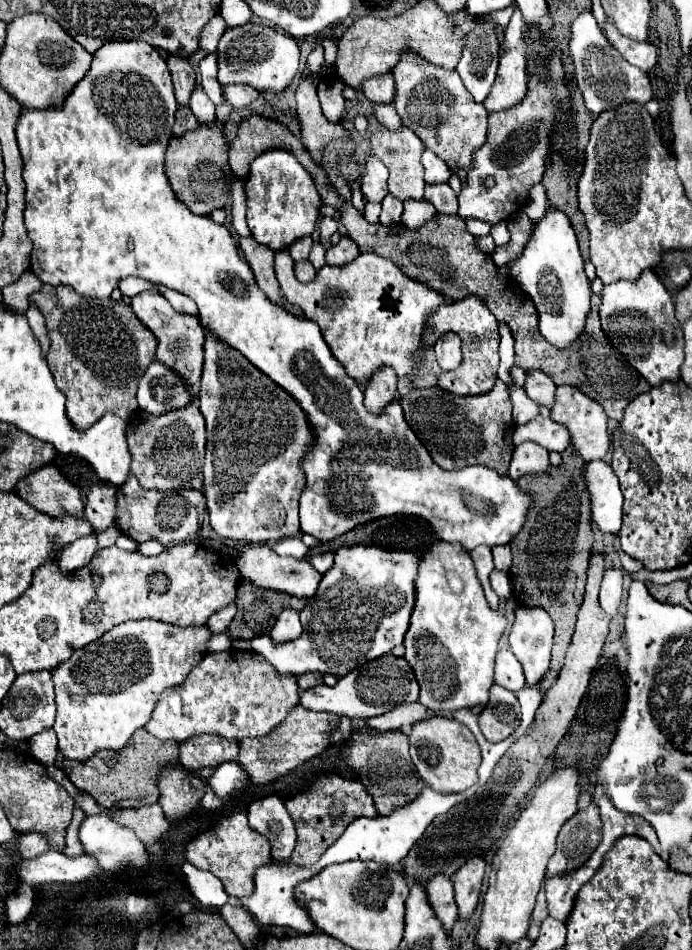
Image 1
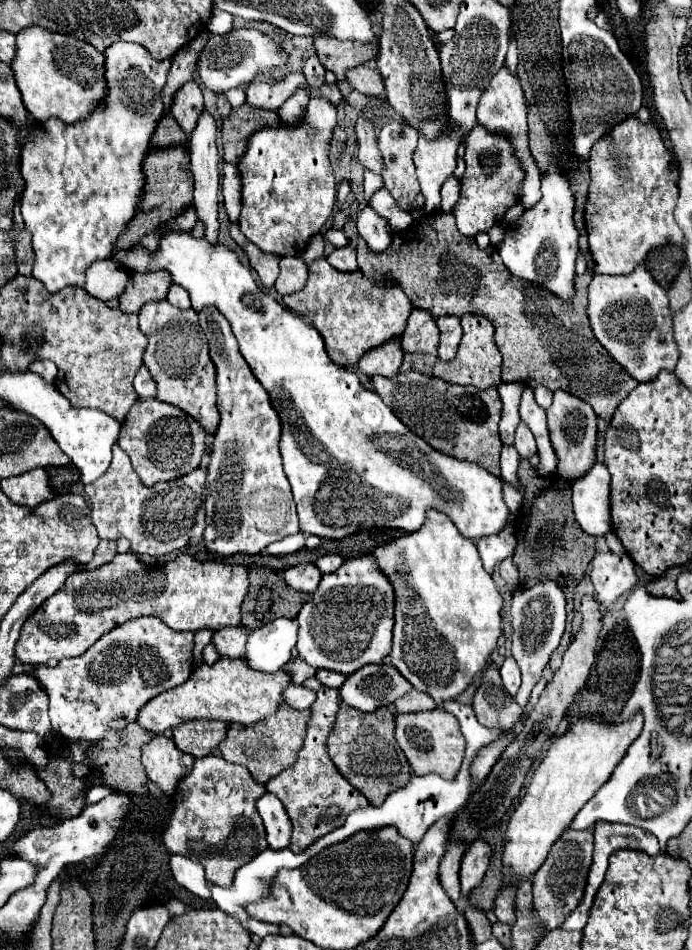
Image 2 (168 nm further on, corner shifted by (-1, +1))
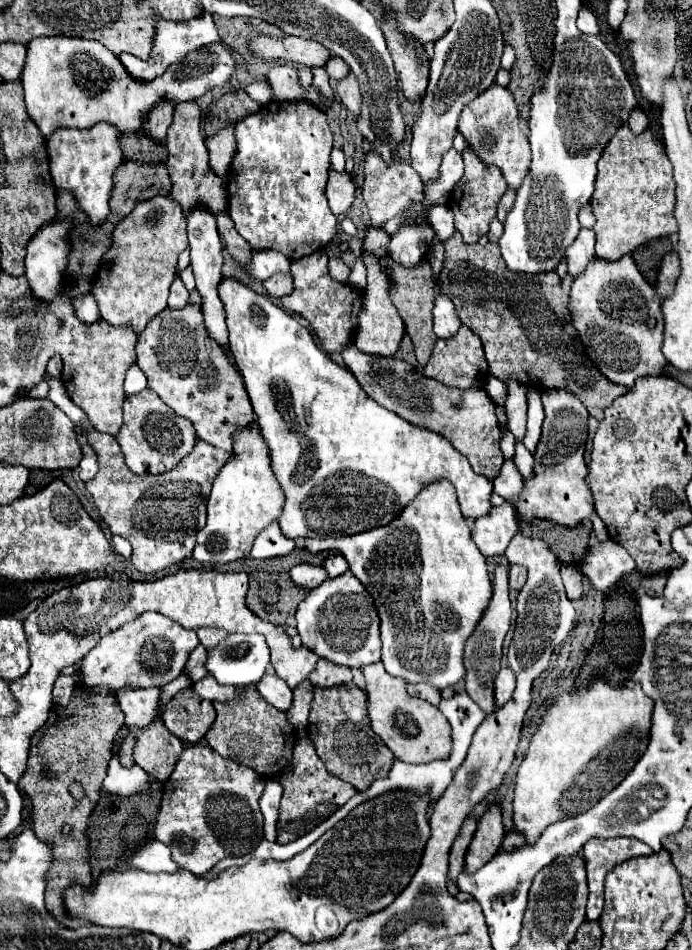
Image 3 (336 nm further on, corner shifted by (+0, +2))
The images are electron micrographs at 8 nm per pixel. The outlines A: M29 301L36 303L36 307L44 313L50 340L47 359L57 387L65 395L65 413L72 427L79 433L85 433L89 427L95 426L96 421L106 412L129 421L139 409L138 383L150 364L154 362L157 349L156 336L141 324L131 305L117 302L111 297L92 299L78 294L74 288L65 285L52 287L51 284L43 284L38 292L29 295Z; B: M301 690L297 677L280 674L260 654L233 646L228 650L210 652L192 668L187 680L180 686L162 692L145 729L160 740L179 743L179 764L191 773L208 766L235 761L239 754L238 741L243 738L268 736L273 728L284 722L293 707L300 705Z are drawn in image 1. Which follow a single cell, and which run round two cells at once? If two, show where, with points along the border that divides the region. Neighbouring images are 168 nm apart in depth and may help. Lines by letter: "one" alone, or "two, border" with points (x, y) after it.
A: one
B: two, border (237, 741), (220, 735), (200, 734), (178, 742)

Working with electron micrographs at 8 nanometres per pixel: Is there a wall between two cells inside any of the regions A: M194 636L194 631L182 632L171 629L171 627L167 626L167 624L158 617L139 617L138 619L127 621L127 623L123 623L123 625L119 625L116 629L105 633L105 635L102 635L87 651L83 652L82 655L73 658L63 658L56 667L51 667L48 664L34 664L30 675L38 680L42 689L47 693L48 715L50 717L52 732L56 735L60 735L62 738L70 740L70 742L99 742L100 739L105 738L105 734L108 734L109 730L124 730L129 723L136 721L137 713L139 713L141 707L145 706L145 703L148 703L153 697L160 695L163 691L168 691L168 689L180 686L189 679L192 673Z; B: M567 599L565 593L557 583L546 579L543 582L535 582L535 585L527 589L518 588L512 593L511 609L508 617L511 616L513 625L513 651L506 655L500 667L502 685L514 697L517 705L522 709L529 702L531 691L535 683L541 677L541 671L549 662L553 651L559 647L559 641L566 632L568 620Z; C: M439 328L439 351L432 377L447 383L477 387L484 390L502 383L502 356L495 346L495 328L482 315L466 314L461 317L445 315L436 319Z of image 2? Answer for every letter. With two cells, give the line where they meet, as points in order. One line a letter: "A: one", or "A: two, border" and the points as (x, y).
A: one
B: two, border (510, 653), (518, 666), (521, 677), (514, 696)
C: two, border (460, 317), (459, 322), (462, 335), (454, 356), (450, 360), (438, 360)

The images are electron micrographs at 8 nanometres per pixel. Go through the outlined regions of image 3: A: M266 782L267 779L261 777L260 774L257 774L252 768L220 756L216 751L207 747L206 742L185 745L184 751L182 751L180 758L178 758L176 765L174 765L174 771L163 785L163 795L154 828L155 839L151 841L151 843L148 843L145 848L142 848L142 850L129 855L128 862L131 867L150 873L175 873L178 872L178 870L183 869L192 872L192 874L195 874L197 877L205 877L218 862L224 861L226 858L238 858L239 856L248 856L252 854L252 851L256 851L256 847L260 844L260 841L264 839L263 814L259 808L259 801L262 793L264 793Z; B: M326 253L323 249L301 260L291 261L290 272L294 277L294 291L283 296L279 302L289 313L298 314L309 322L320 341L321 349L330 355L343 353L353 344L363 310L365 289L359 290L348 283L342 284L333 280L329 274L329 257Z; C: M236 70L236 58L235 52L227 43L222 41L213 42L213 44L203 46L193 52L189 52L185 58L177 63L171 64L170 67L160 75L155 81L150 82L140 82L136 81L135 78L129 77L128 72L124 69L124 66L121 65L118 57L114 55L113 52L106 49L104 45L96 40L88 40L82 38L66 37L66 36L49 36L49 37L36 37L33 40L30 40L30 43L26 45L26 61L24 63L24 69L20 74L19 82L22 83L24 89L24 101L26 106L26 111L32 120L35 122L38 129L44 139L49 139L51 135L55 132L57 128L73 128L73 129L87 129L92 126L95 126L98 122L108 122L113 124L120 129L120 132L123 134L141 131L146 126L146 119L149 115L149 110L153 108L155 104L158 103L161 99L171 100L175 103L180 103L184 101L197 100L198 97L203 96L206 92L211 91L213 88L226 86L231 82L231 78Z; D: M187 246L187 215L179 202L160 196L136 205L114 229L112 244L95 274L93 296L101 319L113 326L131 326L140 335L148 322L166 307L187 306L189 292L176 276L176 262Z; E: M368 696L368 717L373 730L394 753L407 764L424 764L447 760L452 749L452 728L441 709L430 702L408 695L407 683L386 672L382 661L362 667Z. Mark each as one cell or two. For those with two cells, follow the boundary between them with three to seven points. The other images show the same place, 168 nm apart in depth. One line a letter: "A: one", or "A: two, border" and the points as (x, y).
A: two, border (155, 839), (161, 841), (167, 847), (170, 857), (181, 868)
B: one
C: one
D: two, border (177, 277), (171, 282), (168, 290), (167, 306)
E: one

